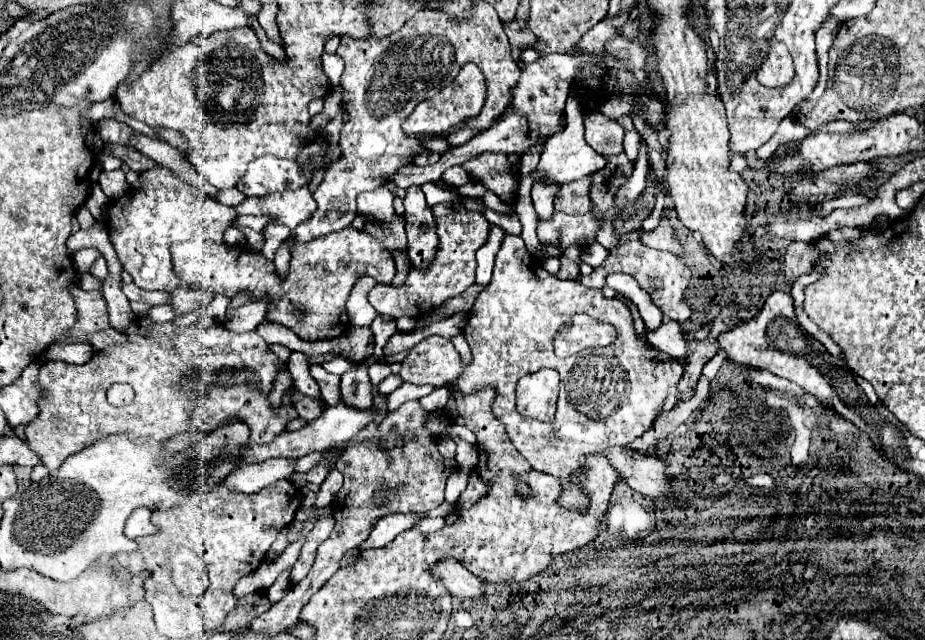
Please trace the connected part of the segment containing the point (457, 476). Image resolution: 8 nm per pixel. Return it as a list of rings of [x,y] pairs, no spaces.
[[[457,469],[453,472],[446,482],[445,501],[450,504],[456,504],[459,496],[465,490],[469,481],[469,473]]]

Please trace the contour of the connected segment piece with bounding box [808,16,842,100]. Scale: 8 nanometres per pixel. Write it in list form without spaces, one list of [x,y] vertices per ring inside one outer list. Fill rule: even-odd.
[[[834,16],[829,19],[818,29],[815,34],[816,52],[818,57],[818,67],[820,78],[813,92],[808,96],[809,100],[819,99],[826,88],[828,80],[828,50],[833,44],[833,40],[841,27],[842,22]]]

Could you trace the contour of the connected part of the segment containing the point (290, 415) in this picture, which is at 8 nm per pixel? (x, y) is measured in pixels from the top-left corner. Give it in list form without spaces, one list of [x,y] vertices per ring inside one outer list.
[[[211,384],[211,388],[207,388],[207,394],[199,398],[197,406],[191,412],[191,426],[207,434],[235,418],[243,420],[249,426],[251,442],[267,444],[285,430],[289,420],[297,418],[297,412],[291,404],[279,404],[277,408],[273,408],[269,398],[263,396],[263,392],[259,392],[259,388],[253,384],[233,384],[231,388],[221,388],[219,384]]]

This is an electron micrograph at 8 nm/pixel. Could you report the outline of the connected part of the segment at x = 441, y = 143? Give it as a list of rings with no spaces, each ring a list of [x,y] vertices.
[[[421,136],[421,142],[423,142],[423,148],[425,150],[431,150],[431,152],[447,152],[449,150],[449,144],[445,138],[427,138],[427,136]]]

